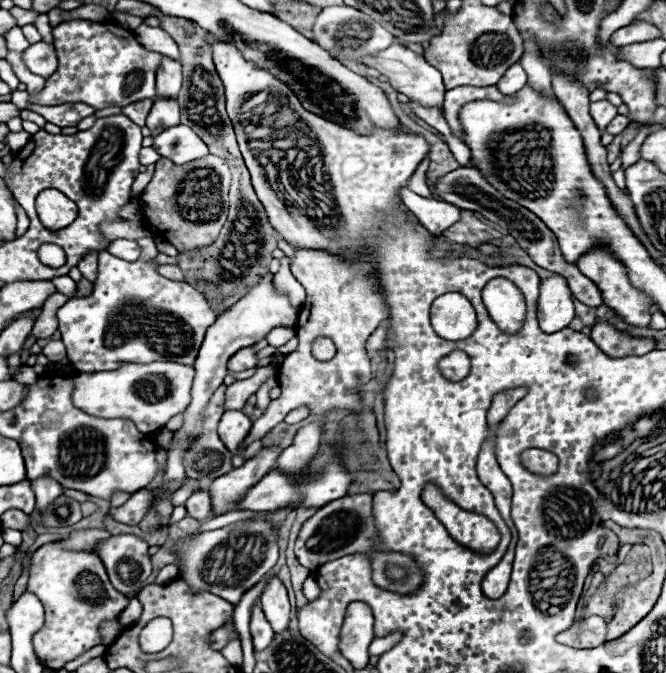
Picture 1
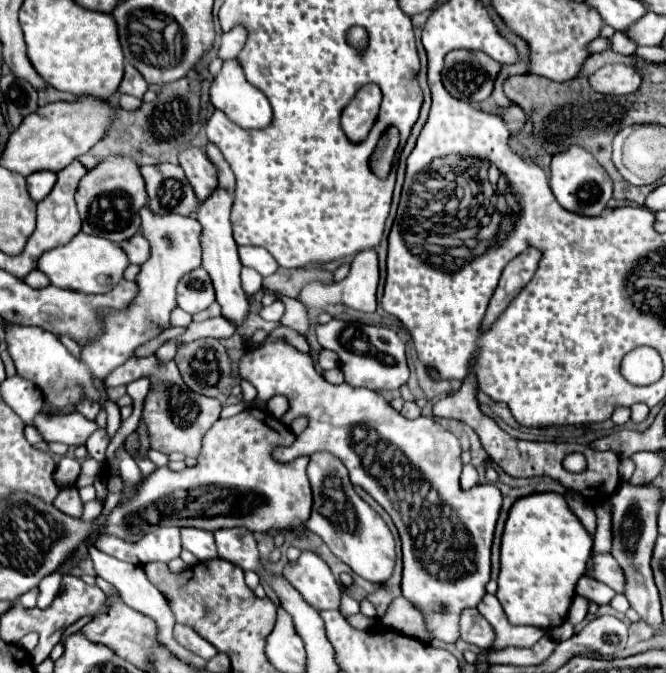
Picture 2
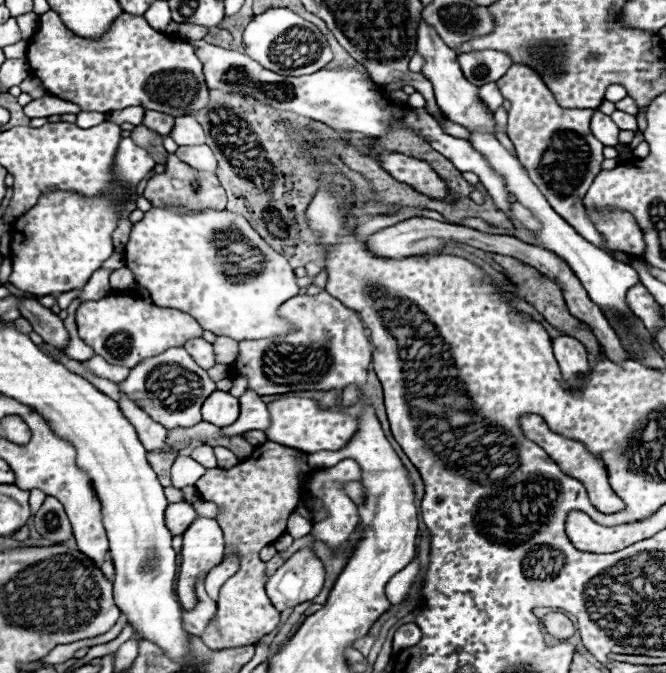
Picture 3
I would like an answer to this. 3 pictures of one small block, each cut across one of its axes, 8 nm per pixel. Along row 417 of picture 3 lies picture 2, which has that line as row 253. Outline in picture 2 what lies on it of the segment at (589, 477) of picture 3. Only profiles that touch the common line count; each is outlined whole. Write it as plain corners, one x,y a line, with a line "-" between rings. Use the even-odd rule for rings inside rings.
530,248
526,252
522,252
518,258
514,258
502,272
500,284
490,300
490,306
486,310
486,316
482,320
482,328
488,330
496,316
500,316
506,306
516,298
516,294
520,294
520,290
532,280
536,268
538,268
538,260
540,260
540,252

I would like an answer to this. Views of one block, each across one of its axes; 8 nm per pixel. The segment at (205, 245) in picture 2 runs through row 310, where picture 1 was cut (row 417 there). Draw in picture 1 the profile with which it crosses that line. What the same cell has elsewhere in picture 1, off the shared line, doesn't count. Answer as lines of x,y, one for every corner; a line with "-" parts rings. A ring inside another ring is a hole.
242,410
224,412
218,424
220,440
232,454
240,454
240,446
244,444
250,430
252,430
252,420
246,414
242,414

